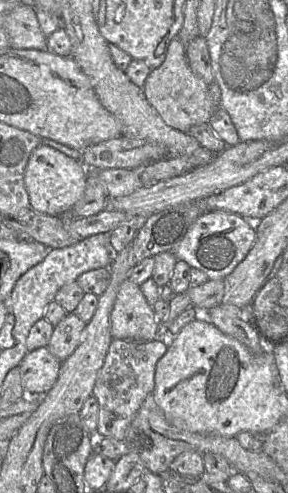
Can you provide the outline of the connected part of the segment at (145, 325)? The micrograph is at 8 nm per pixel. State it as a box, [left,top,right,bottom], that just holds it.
[110,279,160,341]

